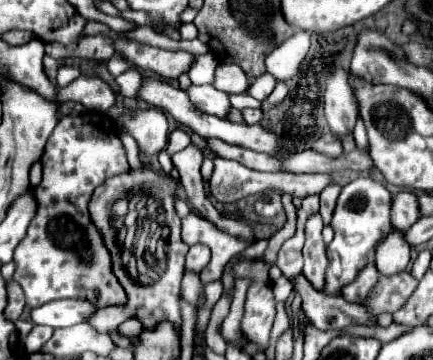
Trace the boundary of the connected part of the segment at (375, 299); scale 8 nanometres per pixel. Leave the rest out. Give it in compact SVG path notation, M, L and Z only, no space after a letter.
M401 272L397 276L379 276L379 284L367 300L367 310L377 316L381 312L397 312L415 288L417 280L409 272Z

